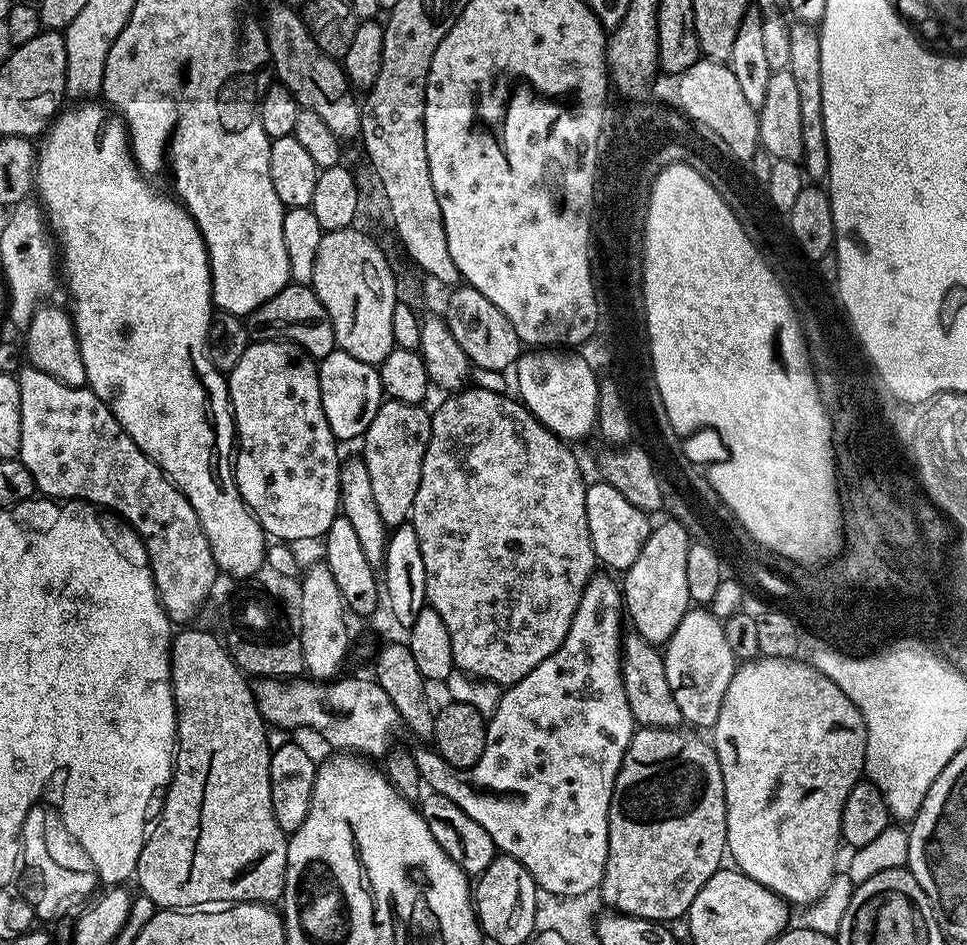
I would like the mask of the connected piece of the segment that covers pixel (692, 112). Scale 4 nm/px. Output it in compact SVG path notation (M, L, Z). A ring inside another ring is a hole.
M701 58L694 62L694 66L690 66L690 70L679 73L676 84L676 96L680 99L680 108L685 113L687 119L696 121L701 129L709 128L722 143L725 144L727 151L731 153L737 161L750 162L754 158L754 154L760 147L760 135L758 134L758 122L760 121L757 109L750 106L750 102L746 102L746 97L742 94L738 82L734 78L734 70L728 67L727 63L718 60L709 60Z

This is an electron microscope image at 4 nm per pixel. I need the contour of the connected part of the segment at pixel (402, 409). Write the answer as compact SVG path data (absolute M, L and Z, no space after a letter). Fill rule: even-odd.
M385 399L374 422L362 437L362 455L366 470L370 470L370 483L374 489L374 502L382 522L399 526L411 517L414 494L418 494L418 482L422 478L422 462L426 458L426 446L430 442L432 418L427 407Z

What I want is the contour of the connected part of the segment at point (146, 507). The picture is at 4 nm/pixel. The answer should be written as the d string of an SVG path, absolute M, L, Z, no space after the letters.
M31 366L19 373L18 383L22 418L18 458L26 470L30 470L37 493L60 502L82 500L97 509L109 508L122 519L128 520L129 526L140 535L144 543L144 552L148 555L146 567L152 572L160 605L168 613L169 620L176 626L195 621L192 619L199 614L200 607L207 602L216 584L218 569L210 542L202 530L202 522L198 522L198 514L194 514L194 506L165 476L164 471L136 445L134 438L126 434L106 402L102 402L102 398L98 398L98 394L94 394L91 388L66 386L58 382L58 378L50 378L50 374L42 374L42 370Z

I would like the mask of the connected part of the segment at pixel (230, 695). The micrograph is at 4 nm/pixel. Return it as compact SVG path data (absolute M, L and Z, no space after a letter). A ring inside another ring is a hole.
M188 626L183 630L177 631L172 638L172 697L176 703L176 746L174 749L174 767L172 770L172 779L168 781L168 787L163 793L164 809L160 812L160 821L151 829L150 835L145 839L142 846L142 854L138 858L138 866L136 867L136 875L134 877L135 883L140 883L139 891L146 898L150 898L150 902L156 904L157 909L160 910L196 910L201 906L231 906L234 904L267 904L269 906L275 905L277 901L283 897L284 894L284 879L288 871L286 870L286 854L288 853L288 836L278 826L275 821L274 807L271 806L271 758L273 751L267 746L267 731L264 719L260 716L260 711L256 705L256 693L253 685L250 683L249 677L241 672L238 665L232 660L232 656L227 648L224 647L221 637L215 631L203 632L200 628L192 628L196 626Z

